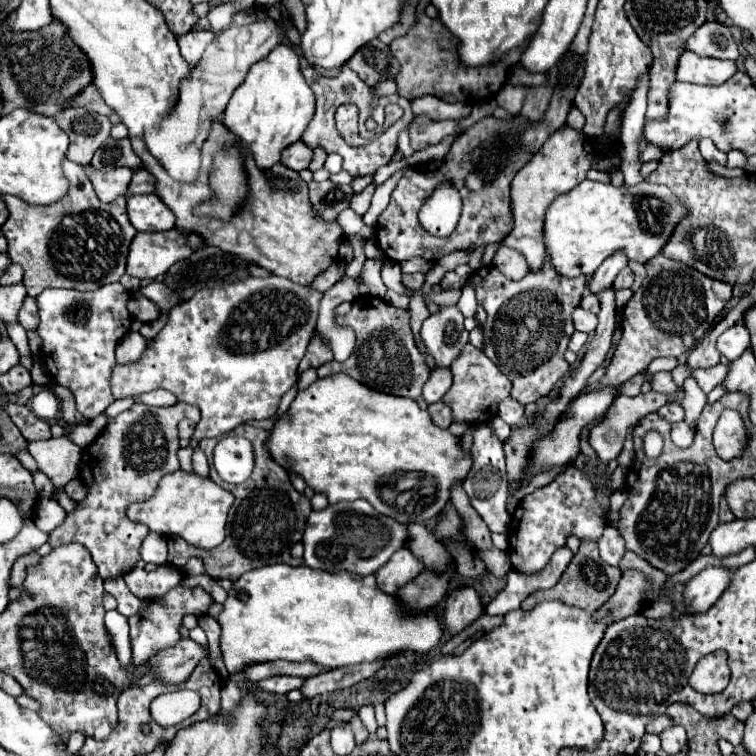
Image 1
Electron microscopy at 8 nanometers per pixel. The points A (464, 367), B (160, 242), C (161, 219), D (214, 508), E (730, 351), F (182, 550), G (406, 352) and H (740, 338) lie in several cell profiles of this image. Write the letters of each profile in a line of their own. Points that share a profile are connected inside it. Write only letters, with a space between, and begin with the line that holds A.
A
B
C
D
E H
F
G

